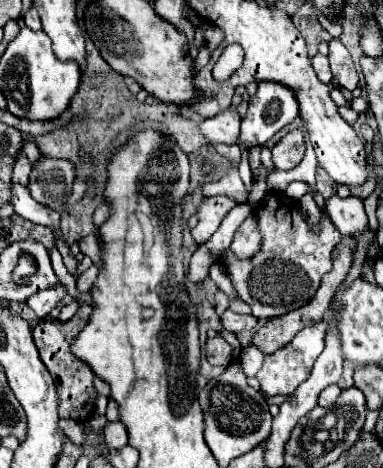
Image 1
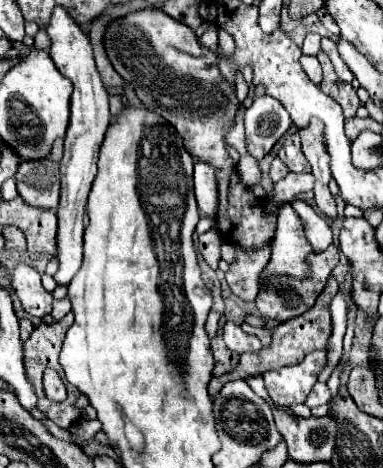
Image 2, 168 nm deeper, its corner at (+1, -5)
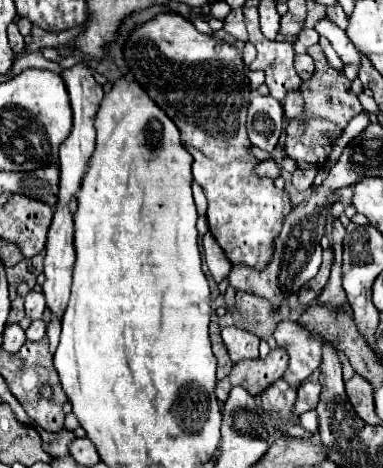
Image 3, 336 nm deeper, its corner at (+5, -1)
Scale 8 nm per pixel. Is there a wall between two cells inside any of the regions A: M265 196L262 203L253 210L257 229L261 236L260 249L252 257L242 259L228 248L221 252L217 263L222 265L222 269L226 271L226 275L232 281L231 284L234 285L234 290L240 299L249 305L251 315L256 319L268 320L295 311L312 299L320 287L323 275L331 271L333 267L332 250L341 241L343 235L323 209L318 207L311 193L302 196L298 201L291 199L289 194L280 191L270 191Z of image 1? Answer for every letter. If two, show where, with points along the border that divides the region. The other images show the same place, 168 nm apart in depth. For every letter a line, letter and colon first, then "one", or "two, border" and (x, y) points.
A: two, border (298, 201), (301, 212), (315, 227), (318, 219), (324, 213)

